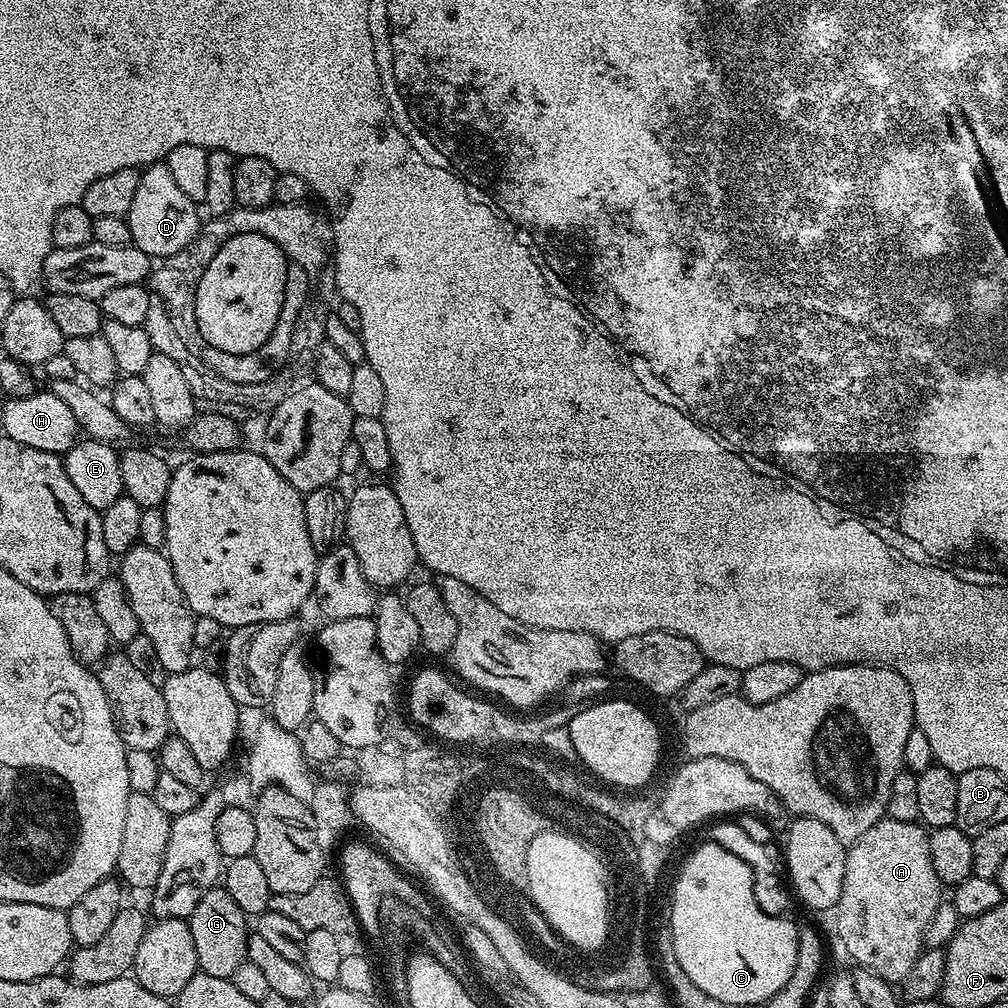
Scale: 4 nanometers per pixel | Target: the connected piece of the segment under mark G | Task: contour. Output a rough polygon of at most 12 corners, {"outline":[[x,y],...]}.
{"outline":[[223,886],[187,922],[199,971],[231,980],[248,955],[249,917]]}

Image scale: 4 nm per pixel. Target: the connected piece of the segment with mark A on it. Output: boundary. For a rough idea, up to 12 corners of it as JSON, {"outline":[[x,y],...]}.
{"outline":[[885,818],[847,853],[836,932],[899,985],[942,902],[919,823]]}

